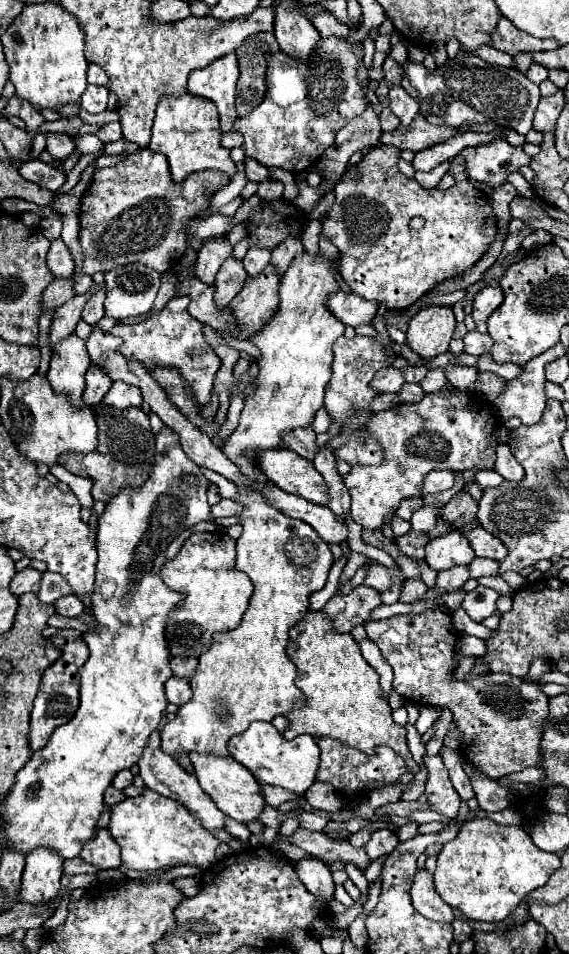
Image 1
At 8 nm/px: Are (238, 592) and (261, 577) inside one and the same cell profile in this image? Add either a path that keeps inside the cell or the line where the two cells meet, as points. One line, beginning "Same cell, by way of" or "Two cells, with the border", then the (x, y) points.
Two cells, with the border (212, 640), (213, 633), (233, 630), (240, 625), (253, 594), (254, 585), (250, 577), (246, 573), (236, 570), (235, 567), (237, 556), (236, 540)

